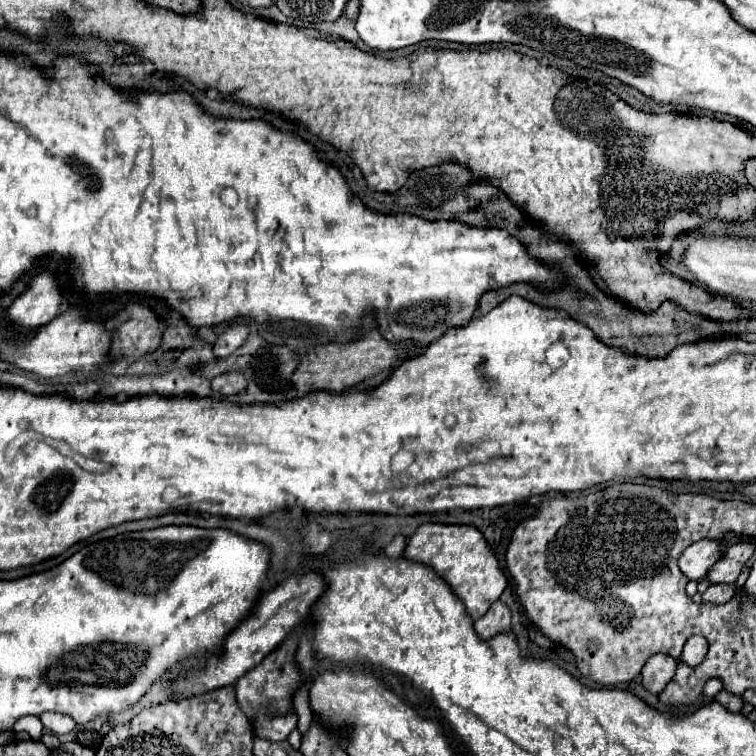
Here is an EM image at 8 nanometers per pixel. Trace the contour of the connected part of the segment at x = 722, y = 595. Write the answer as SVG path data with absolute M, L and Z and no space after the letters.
M710 585L704 591L702 601L712 603L712 605L722 605L722 603L728 603L734 597L734 593L736 593L734 585Z

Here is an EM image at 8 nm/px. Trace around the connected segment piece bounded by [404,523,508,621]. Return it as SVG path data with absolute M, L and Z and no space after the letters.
M424 523L410 537L404 557L430 565L442 579L446 579L454 593L464 601L466 611L474 621L490 609L490 605L502 595L508 585L508 579L502 573L498 559L488 547L484 535L472 525Z

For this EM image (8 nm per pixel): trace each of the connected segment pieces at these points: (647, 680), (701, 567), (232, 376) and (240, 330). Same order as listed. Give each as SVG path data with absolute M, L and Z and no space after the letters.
M654 655L642 669L644 677L644 687L650 693L660 693L668 681L674 677L676 671L676 661L670 655Z
M702 539L686 547L678 559L678 567L690 581L700 581L706 577L708 569L720 559L718 543L712 539Z
M230 371L230 373L222 373L212 381L212 391L224 397L236 395L242 389L246 389L246 377L240 371Z
M234 325L230 329L226 329L214 343L214 357L216 359L226 359L230 357L248 337L248 327L242 325Z

